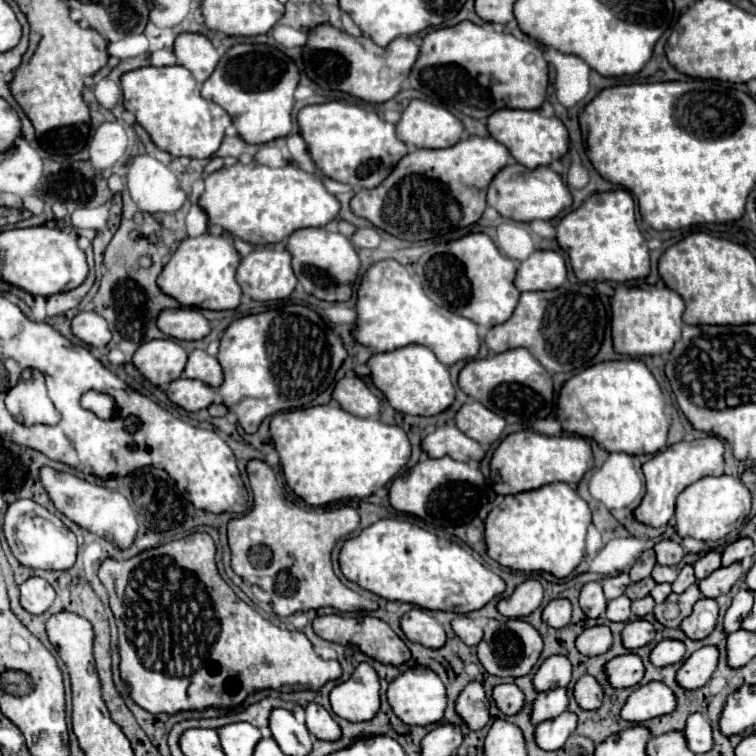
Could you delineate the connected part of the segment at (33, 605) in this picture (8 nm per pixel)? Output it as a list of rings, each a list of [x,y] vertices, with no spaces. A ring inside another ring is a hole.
[[[32,576],[20,584],[20,604],[32,614],[46,612],[52,606],[54,596],[54,588],[44,578]]]

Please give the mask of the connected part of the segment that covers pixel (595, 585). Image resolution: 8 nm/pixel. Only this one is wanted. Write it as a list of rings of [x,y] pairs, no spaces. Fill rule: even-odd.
[[[588,582],[582,592],[580,592],[580,606],[584,610],[586,616],[590,618],[598,618],[598,616],[604,616],[604,610],[606,610],[606,598],[604,598],[604,592],[602,592],[602,584],[600,582]]]

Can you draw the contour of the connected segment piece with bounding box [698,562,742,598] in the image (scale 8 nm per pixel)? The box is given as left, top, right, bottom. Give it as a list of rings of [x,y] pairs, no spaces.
[[[734,562],[730,566],[720,566],[716,572],[712,572],[708,578],[700,580],[700,590],[708,598],[718,598],[720,594],[726,594],[742,576],[742,564]]]

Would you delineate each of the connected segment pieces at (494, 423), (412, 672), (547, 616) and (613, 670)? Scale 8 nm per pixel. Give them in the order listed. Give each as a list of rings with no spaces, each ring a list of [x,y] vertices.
[[[470,400],[456,412],[456,426],[468,438],[480,444],[494,444],[506,426],[504,418],[484,408],[480,402]]]
[[[414,666],[408,668],[404,674],[400,674],[396,680],[390,682],[388,686],[388,702],[396,716],[404,724],[414,724],[414,726],[428,726],[434,722],[440,722],[444,716],[446,708],[446,686],[444,682],[426,666]]]
[[[564,598],[552,600],[542,612],[542,620],[552,628],[566,626],[570,622],[570,618],[572,618],[572,604],[570,604],[570,600],[564,600]]]
[[[638,654],[616,656],[606,664],[606,674],[614,688],[630,688],[642,680],[644,664]]]

